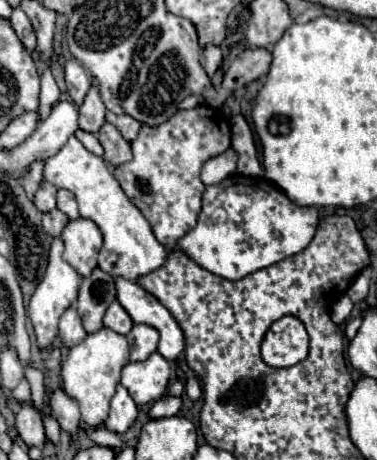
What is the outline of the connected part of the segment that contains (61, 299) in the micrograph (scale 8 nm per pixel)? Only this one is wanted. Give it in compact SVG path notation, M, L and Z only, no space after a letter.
M53 239L51 251L49 251L49 265L47 265L45 277L37 285L37 289L35 289L33 297L31 297L29 309L27 309L27 313L31 317L31 323L35 327L35 337L37 337L39 351L49 351L49 347L55 343L59 317L63 315L63 311L67 307L71 307L75 303L77 291L79 291L79 283L81 283L81 275L61 255L63 255L63 241L61 239Z

